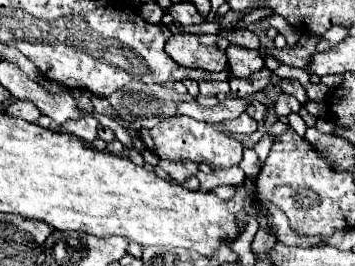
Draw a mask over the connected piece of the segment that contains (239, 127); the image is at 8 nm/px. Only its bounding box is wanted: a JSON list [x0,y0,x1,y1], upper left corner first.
[221,113,257,137]

